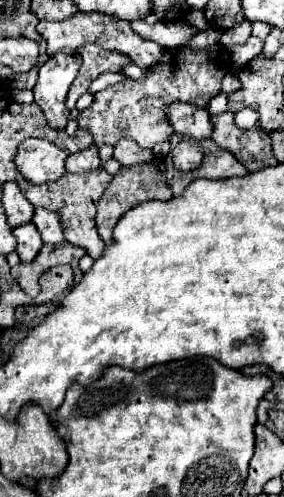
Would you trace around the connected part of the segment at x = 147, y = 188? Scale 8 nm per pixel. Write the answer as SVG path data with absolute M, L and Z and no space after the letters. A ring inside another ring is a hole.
M152 160L146 164L136 164L136 166L126 166L122 168L112 182L108 184L108 188L104 190L100 202L98 202L98 214L96 214L96 228L100 238L104 240L104 244L112 242L112 230L118 222L118 218L128 212L130 208L148 202L148 200L168 200L172 198L172 190L168 188L166 176L164 176L164 166L162 160Z

